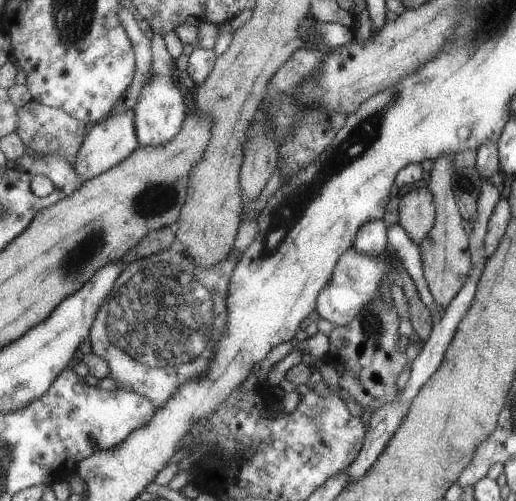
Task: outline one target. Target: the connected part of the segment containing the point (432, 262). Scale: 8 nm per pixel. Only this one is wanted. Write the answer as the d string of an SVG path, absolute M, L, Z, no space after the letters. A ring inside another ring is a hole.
M443 156L433 160L432 170L427 176L429 181L427 187L434 195L434 206L437 208L434 218L434 227L430 233L419 242L418 250L425 283L433 300L437 302L439 308L444 309L450 305L455 294L461 289L467 280L467 270L471 268L471 252L467 250L467 234L461 226L461 212L454 200L454 194L451 191L451 176L455 173L452 171L452 156Z

